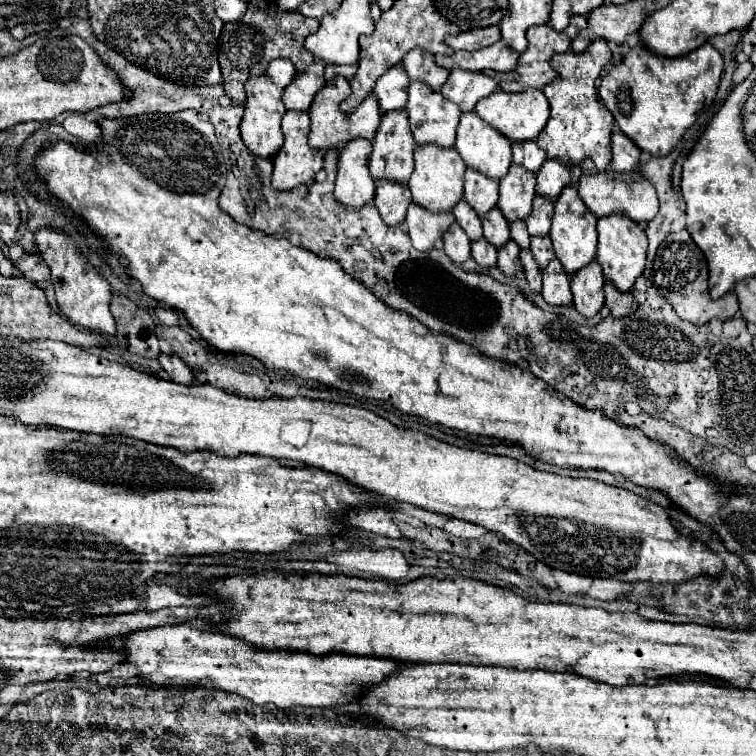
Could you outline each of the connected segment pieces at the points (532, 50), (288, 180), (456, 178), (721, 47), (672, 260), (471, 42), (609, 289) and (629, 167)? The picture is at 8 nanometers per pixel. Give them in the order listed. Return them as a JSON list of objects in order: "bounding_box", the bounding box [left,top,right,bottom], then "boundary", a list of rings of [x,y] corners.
[{"bounding_box":[493,17,585,93],"boundary":[[[575,17],[573,19],[575,23],[571,23],[565,31],[557,33],[555,29],[551,29],[549,25],[539,25],[539,27],[529,27],[527,29],[527,41],[529,41],[529,47],[527,51],[519,57],[519,65],[515,71],[511,73],[493,73],[493,79],[495,83],[499,85],[499,89],[507,91],[507,93],[523,93],[527,89],[543,89],[547,83],[551,83],[557,73],[553,71],[553,67],[549,65],[549,59],[551,55],[555,53],[565,53],[571,49],[571,41],[577,37],[579,33],[579,27],[583,27],[585,23],[585,17]]]},{"bounding_box":[273,111,323,191],"boundary":[[[287,111],[281,121],[283,135],[285,135],[285,145],[281,151],[273,157],[273,187],[277,191],[291,191],[299,185],[307,185],[315,181],[315,175],[323,167],[323,155],[319,151],[313,151],[307,145],[307,135],[309,135],[309,115],[299,113],[299,111]]]},{"bounding_box":[409,145,465,211],"boundary":[[[421,145],[415,149],[415,171],[409,179],[409,189],[413,201],[427,211],[453,211],[453,207],[463,197],[463,175],[465,161],[457,155],[455,149],[441,149],[437,145]]]},{"bounding_box":[709,31,741,55],"boundary":[[[729,31],[725,35],[715,35],[713,39],[709,39],[709,43],[721,53],[721,55],[731,55],[737,45],[741,41],[741,31]]]},{"bounding_box":[651,229,739,325],"boundary":[[[683,229],[679,233],[669,233],[665,241],[659,245],[657,255],[653,259],[653,269],[651,269],[651,285],[655,291],[665,297],[671,307],[677,311],[677,315],[689,323],[705,325],[711,319],[721,319],[727,321],[739,311],[739,303],[733,291],[723,295],[721,299],[713,301],[707,291],[707,263],[705,255],[701,249],[693,243],[691,235]]]},{"bounding_box":[445,27,501,51],"boundary":[[[485,27],[485,29],[465,31],[455,37],[445,37],[445,43],[455,51],[479,51],[497,43],[499,39],[501,39],[499,27]]]},{"bounding_box":[605,283,637,319],"boundary":[[[611,283],[605,285],[605,305],[609,307],[615,319],[623,319],[637,309],[637,301],[631,293],[619,293]]]},{"bounding_box":[611,131,641,173],"boundary":[[[615,131],[611,135],[611,151],[613,151],[613,159],[611,159],[613,171],[617,171],[617,173],[635,171],[639,167],[641,151],[631,139],[621,135],[621,131]]]}]

